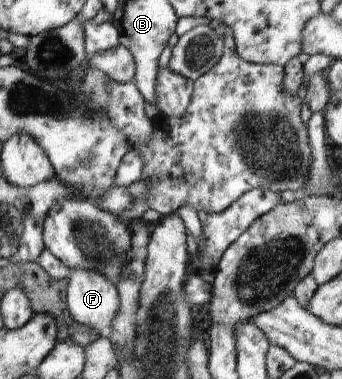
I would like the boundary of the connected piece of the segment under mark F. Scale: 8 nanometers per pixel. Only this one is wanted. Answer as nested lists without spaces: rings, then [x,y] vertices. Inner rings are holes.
[[[71,270],[69,283],[66,288],[66,303],[72,319],[103,335],[111,335],[115,319],[122,309],[122,297],[118,287],[111,283],[103,273],[97,271]]]

